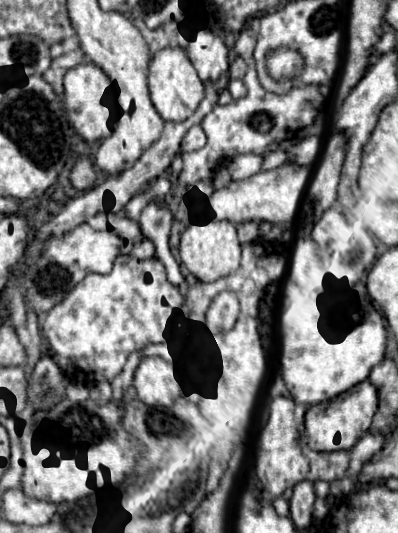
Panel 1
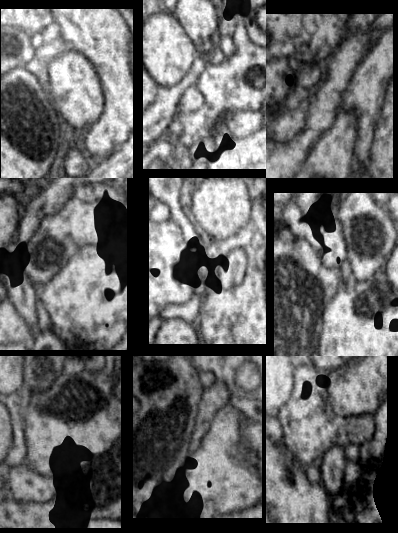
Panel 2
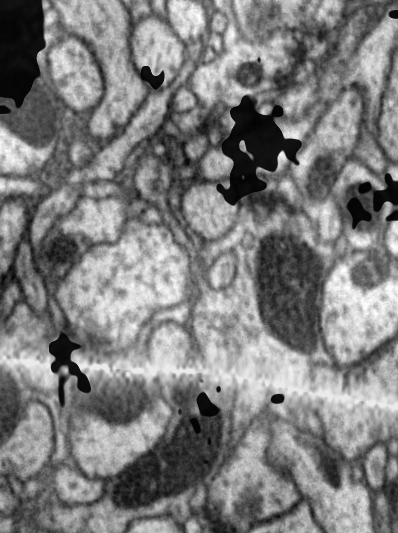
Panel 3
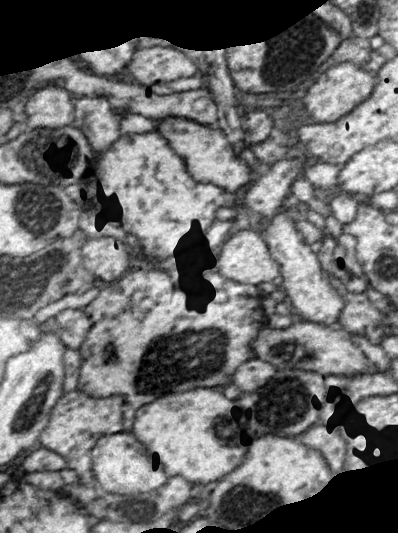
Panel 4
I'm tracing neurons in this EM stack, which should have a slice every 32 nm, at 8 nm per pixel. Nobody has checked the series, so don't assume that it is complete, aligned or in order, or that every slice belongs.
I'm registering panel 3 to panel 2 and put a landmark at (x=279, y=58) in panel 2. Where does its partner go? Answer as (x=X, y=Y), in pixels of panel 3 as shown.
(x=285, y=32)

